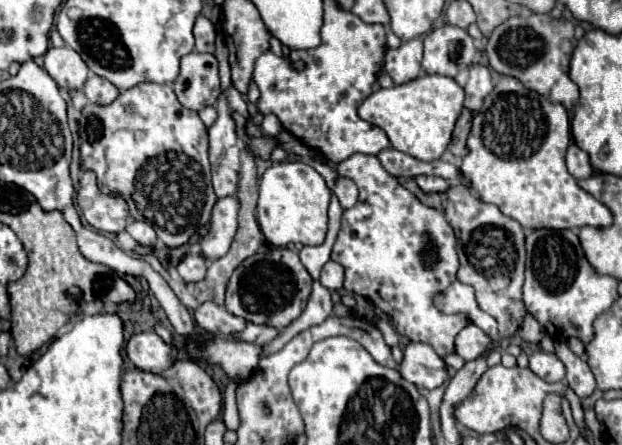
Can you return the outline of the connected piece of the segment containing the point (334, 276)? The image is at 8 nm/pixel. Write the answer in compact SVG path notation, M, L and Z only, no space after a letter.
M328 262L324 268L322 268L322 274L320 274L320 284L326 286L328 290L342 290L342 284L344 284L344 268L336 262Z

